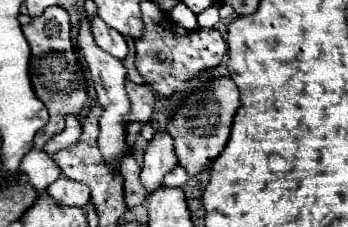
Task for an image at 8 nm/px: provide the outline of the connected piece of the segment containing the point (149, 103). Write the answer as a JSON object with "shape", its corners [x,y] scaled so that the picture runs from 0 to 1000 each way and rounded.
{"shape":[[[365,348],[365,419],[376,436],[376,498],[365,533],[428,533],[445,471],[445,419],[428,374],[388,374]]]}

